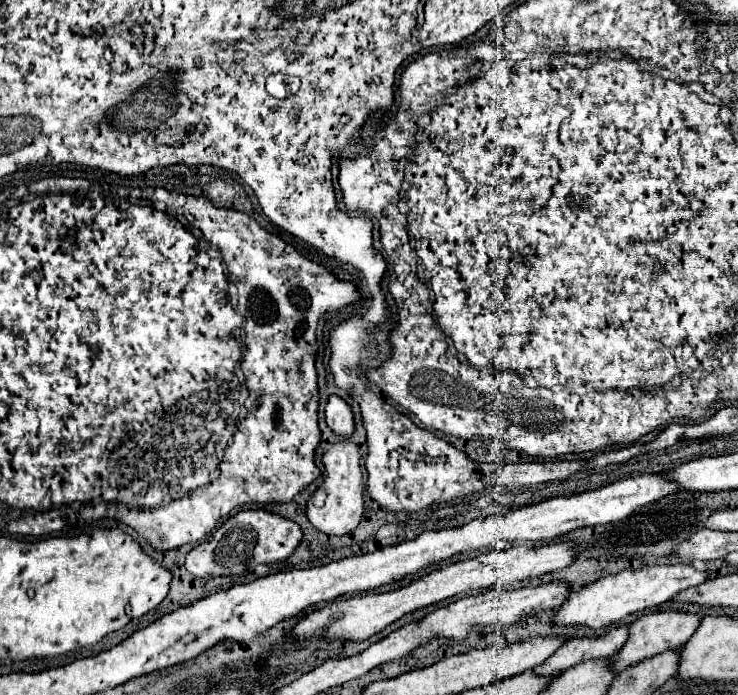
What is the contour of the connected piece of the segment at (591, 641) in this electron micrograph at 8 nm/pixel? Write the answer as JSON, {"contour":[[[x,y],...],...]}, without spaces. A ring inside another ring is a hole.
{"contour":[[[619,625],[597,637],[569,639],[543,665],[537,667],[537,673],[563,673],[581,661],[615,655],[625,645],[627,635],[629,635],[629,625]]]}

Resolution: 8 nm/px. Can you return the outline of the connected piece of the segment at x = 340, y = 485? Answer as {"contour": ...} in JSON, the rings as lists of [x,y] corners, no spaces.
{"contour":[[[349,439],[337,441],[323,453],[323,467],[325,467],[325,481],[315,491],[311,501],[307,503],[307,519],[317,531],[323,531],[331,537],[341,537],[351,533],[365,511],[365,487],[363,487],[363,473],[361,473],[361,451],[359,445],[351,443]]]}

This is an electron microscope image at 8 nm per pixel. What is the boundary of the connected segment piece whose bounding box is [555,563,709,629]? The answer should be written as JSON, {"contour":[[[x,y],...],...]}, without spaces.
{"contour":[[[651,565],[639,571],[619,571],[615,575],[603,577],[591,585],[585,585],[579,591],[573,591],[565,605],[555,615],[555,625],[587,625],[591,629],[601,629],[611,623],[619,623],[623,617],[657,607],[677,593],[703,583],[709,577],[709,571],[699,571],[693,565]]]}

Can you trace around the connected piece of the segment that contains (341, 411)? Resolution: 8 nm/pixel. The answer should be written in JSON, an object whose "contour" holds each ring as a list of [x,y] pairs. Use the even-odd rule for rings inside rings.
{"contour":[[[329,395],[327,407],[325,407],[325,417],[327,425],[341,437],[349,437],[353,433],[353,413],[351,407],[339,397],[339,395]]]}

